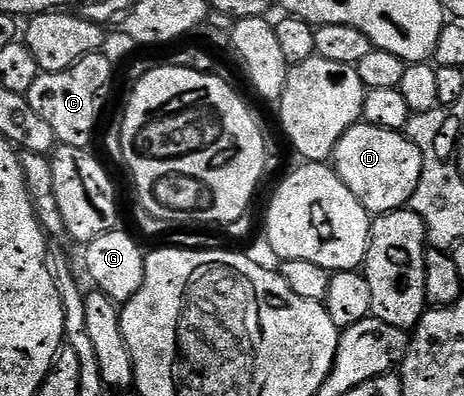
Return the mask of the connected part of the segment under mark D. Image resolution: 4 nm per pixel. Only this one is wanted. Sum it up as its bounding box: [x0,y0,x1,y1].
[334,123,424,214]

